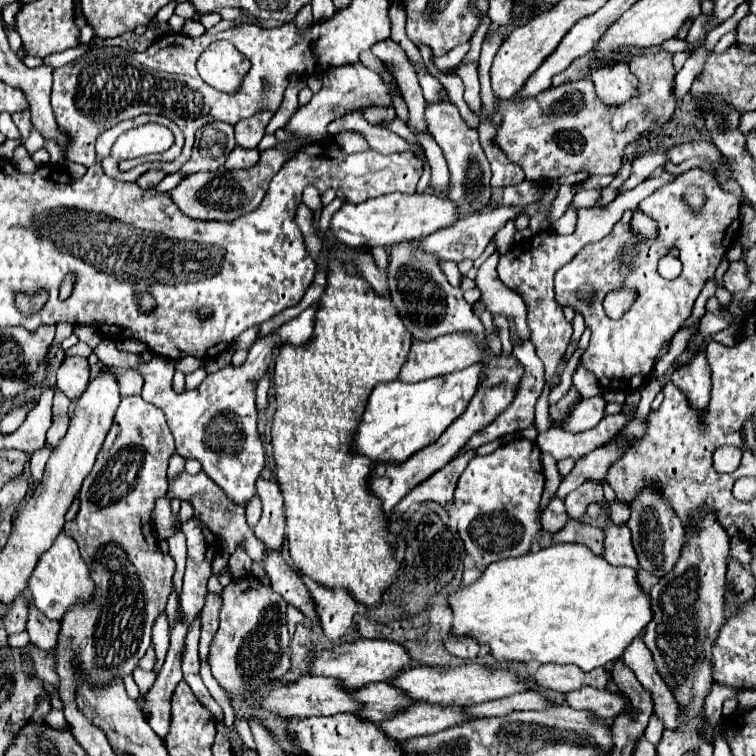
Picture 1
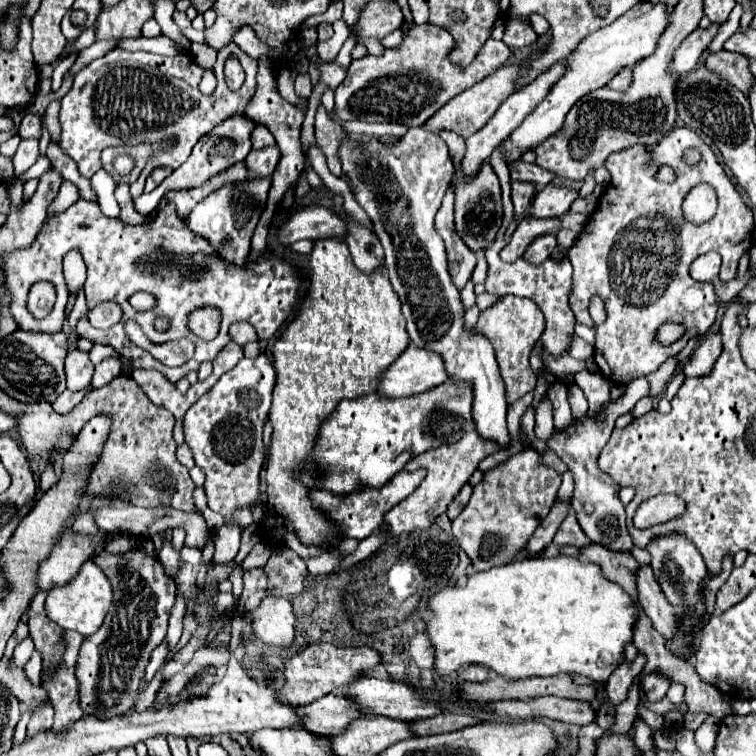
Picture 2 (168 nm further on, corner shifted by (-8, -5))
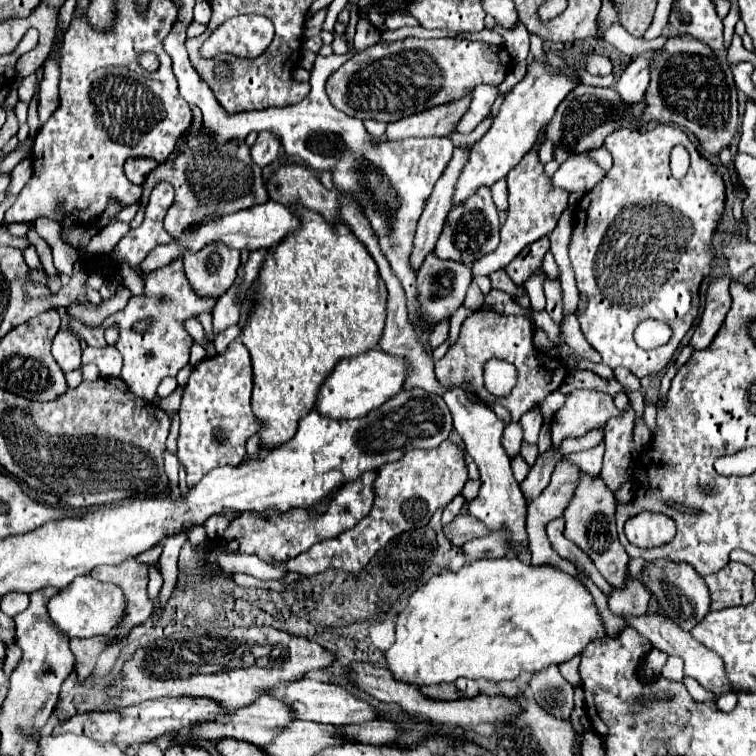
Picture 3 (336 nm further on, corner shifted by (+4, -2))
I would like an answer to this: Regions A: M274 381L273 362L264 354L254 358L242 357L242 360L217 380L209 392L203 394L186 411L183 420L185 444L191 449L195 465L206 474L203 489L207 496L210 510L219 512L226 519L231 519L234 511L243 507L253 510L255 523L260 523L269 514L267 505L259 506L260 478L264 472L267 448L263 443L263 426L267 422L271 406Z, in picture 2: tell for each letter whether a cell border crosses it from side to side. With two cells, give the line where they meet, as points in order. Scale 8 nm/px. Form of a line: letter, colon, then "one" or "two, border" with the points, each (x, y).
A: one

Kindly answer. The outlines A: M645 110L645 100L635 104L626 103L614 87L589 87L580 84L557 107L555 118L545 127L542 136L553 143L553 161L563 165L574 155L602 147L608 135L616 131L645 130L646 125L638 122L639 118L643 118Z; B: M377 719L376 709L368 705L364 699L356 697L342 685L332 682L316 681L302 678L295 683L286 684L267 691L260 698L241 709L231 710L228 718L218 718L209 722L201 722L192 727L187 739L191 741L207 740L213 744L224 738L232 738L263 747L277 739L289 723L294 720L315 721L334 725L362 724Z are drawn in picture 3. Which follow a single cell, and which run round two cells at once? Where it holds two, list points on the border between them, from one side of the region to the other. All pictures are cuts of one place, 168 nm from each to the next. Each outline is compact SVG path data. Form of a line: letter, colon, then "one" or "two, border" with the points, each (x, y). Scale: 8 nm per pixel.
A: one
B: two, border (266, 693), (272, 694), (287, 704), (293, 710), (296, 719)

